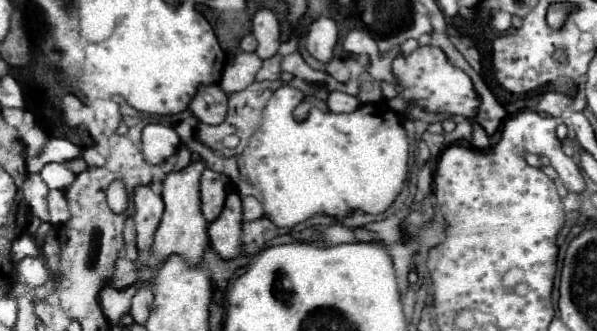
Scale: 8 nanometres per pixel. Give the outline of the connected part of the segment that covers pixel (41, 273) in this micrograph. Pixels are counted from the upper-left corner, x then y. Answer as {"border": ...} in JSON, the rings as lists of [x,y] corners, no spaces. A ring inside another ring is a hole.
{"border":[[[24,258],[24,260],[20,260],[20,262],[16,264],[16,268],[18,268],[20,278],[22,278],[28,286],[32,286],[32,288],[42,286],[42,284],[50,278],[50,274],[48,274],[42,258]]]}

